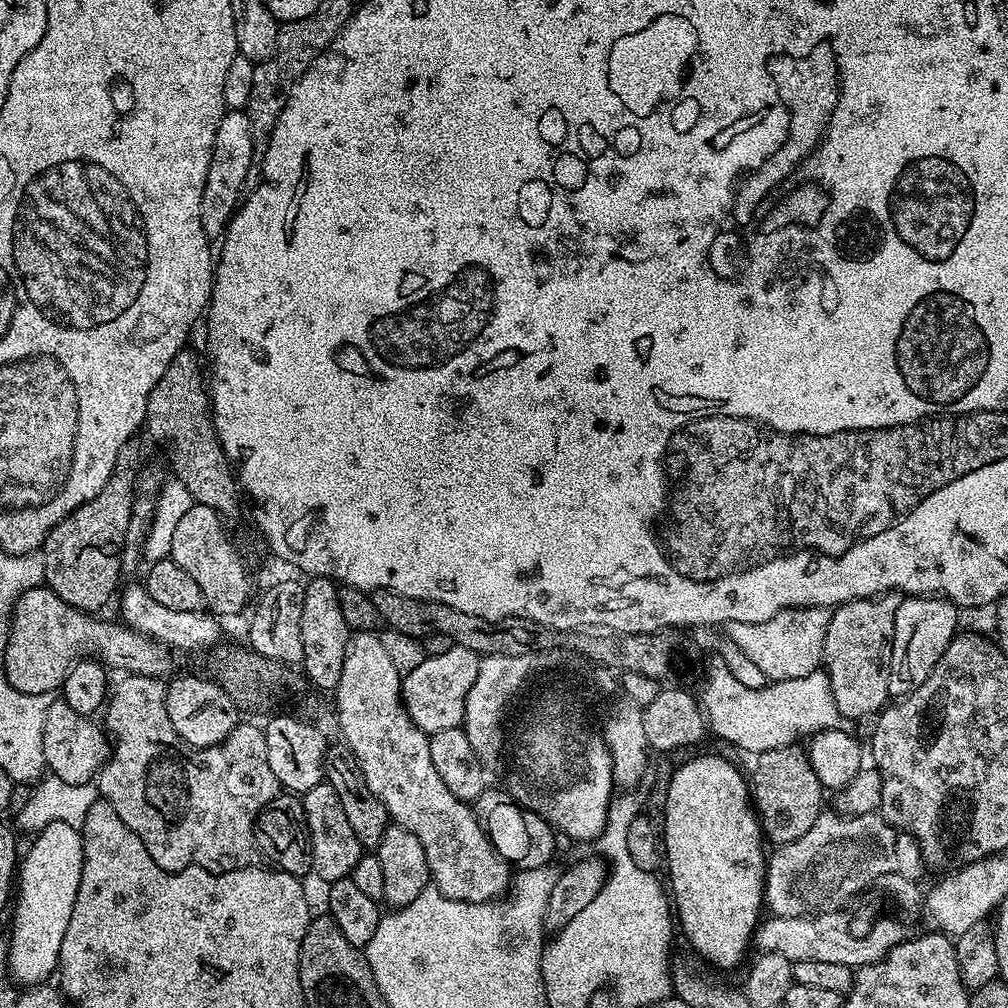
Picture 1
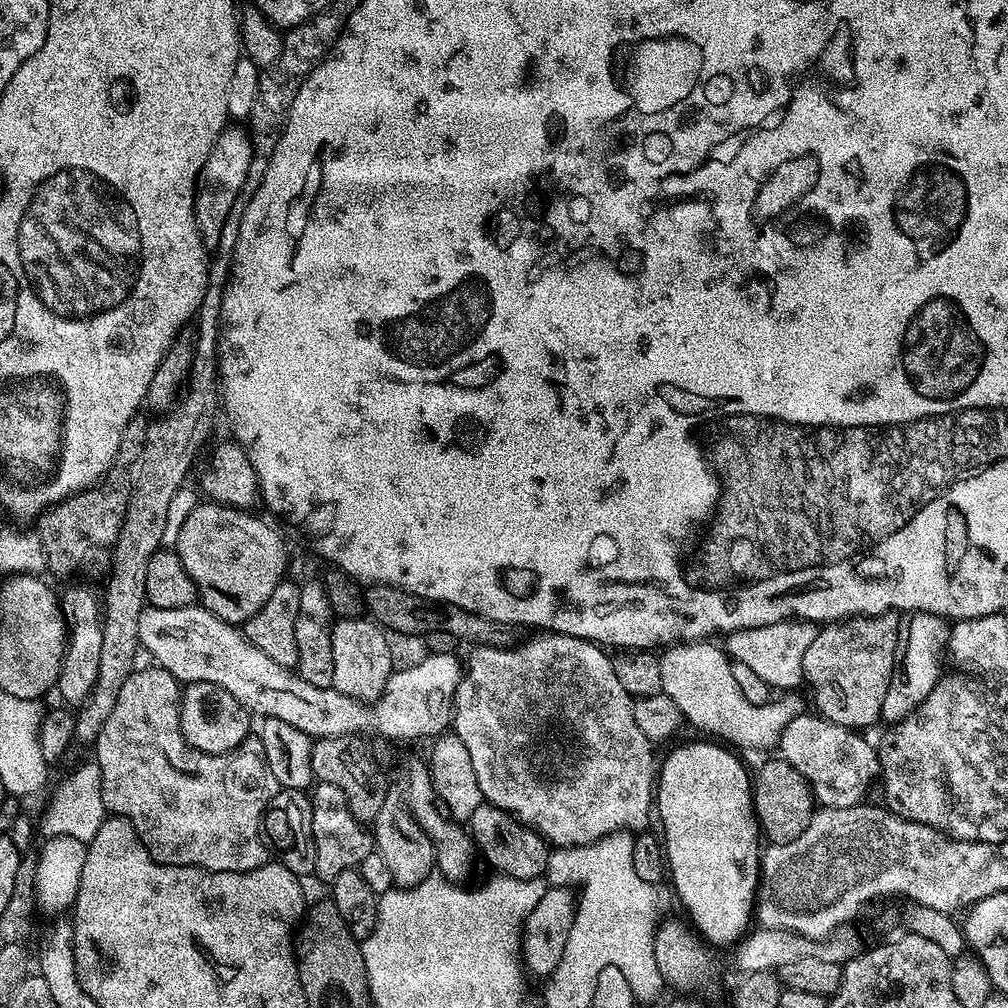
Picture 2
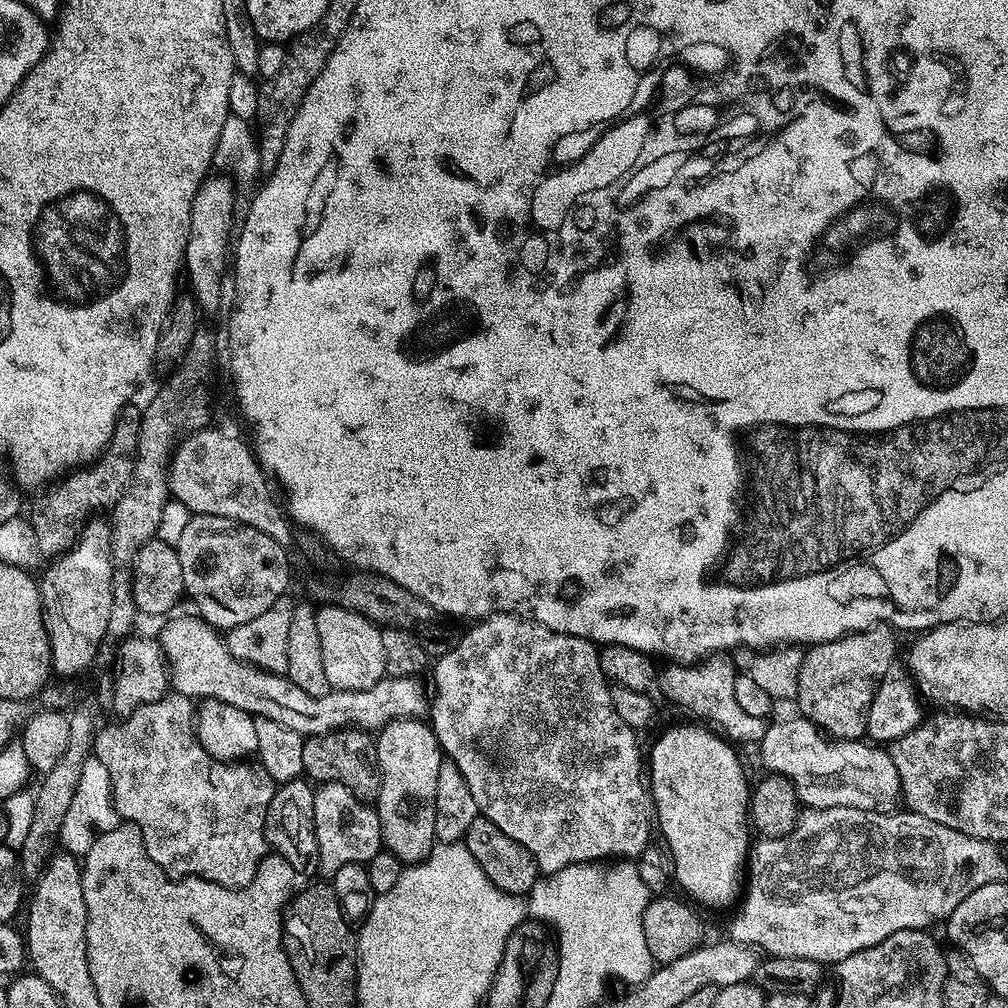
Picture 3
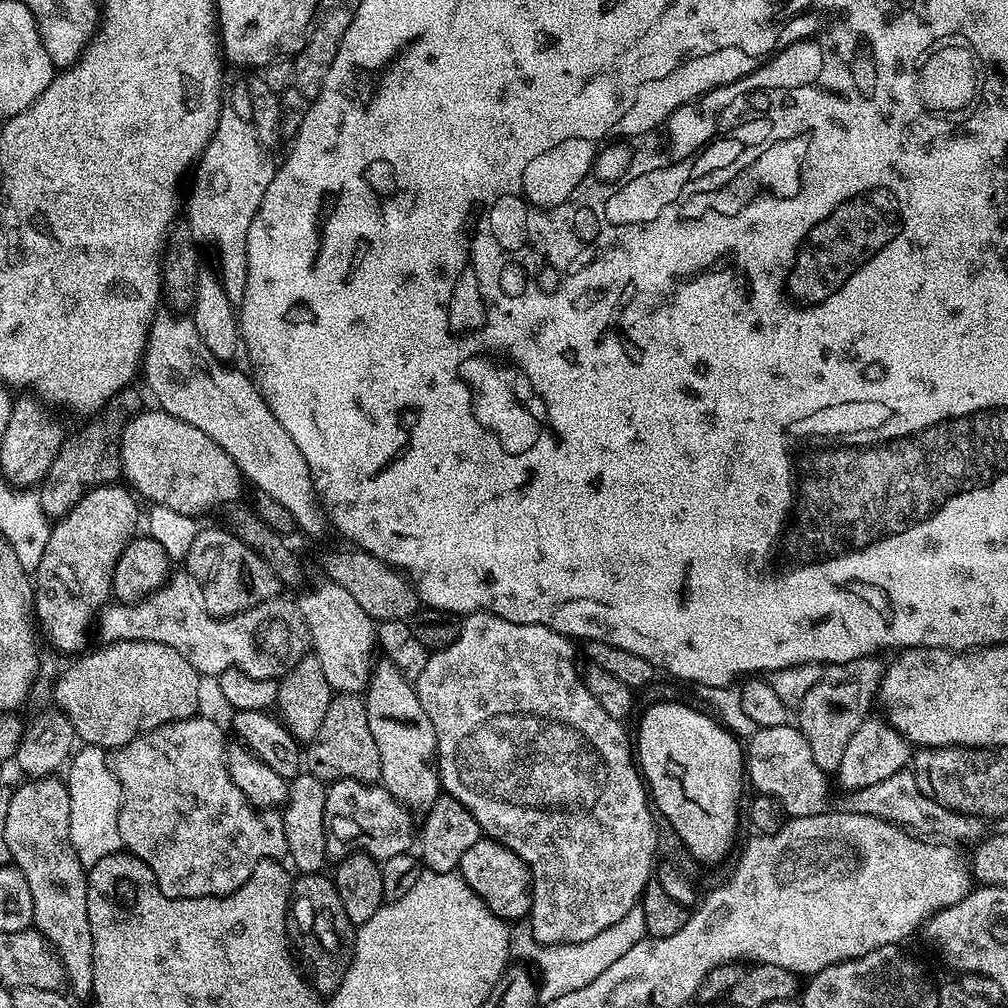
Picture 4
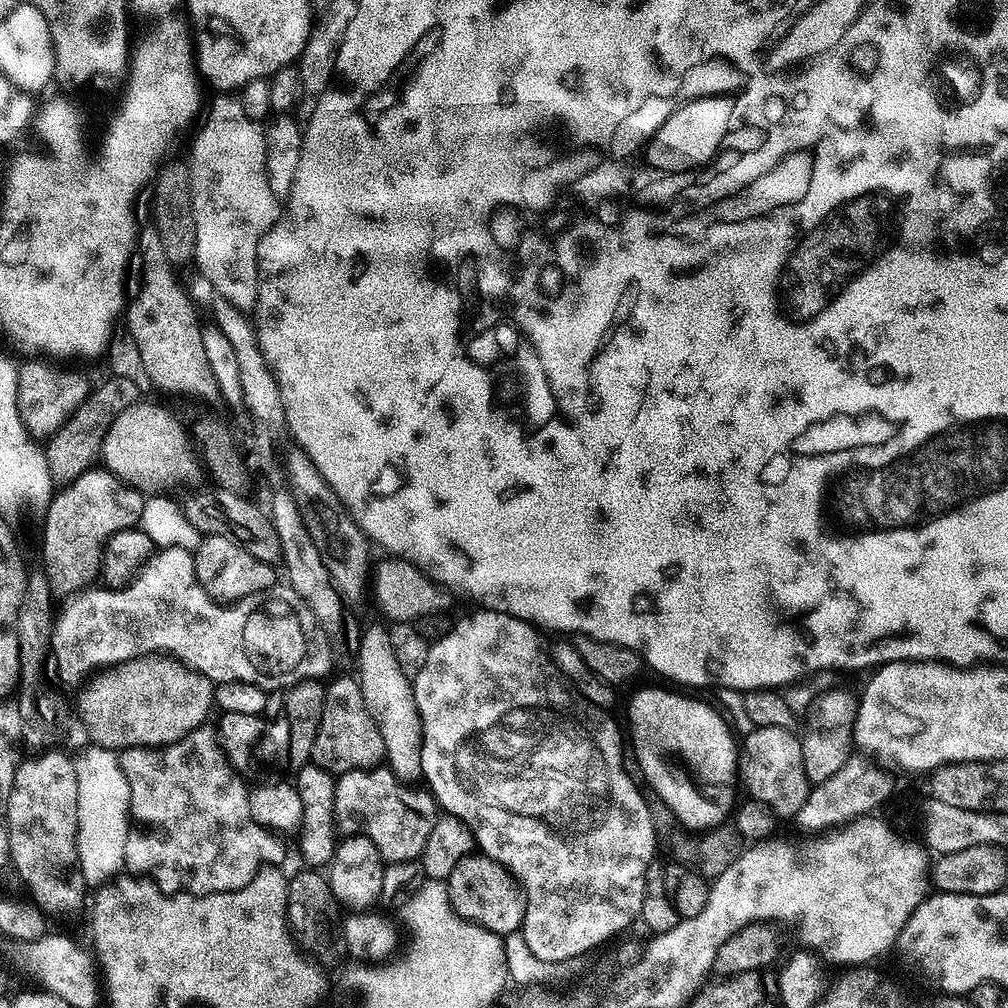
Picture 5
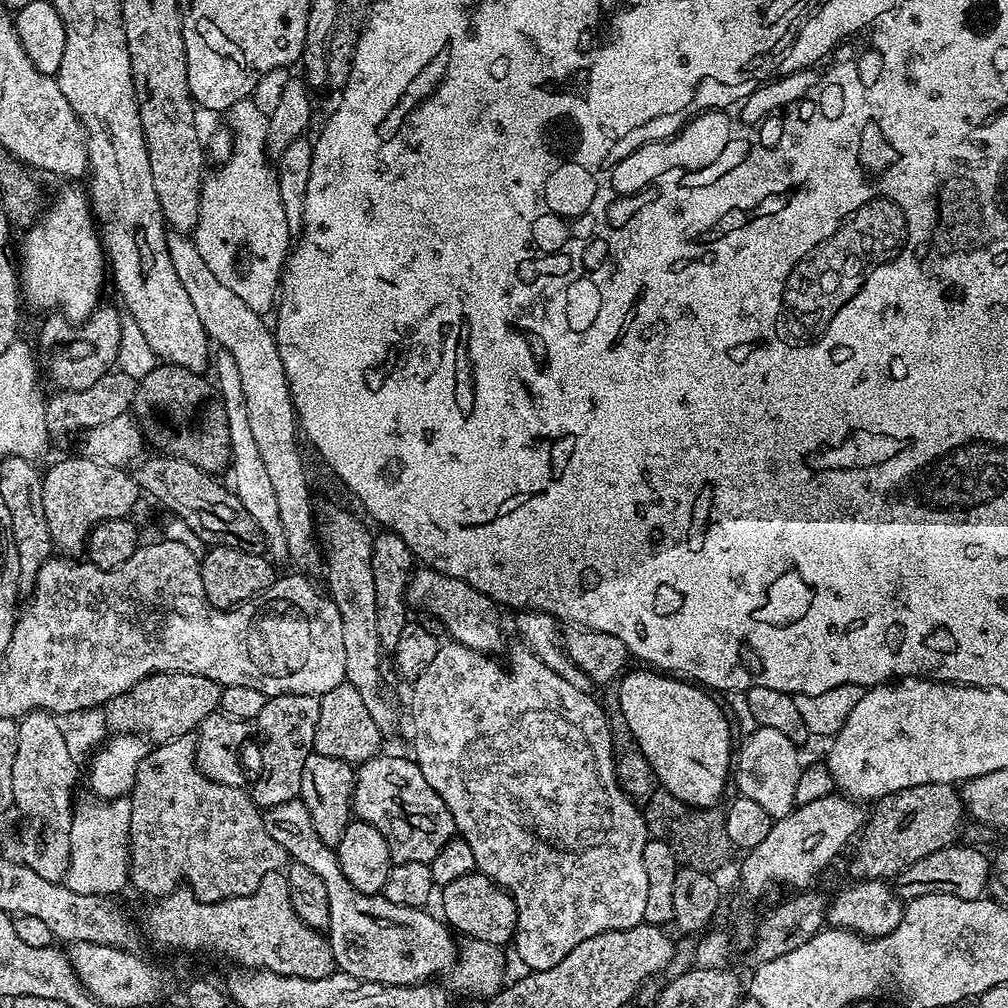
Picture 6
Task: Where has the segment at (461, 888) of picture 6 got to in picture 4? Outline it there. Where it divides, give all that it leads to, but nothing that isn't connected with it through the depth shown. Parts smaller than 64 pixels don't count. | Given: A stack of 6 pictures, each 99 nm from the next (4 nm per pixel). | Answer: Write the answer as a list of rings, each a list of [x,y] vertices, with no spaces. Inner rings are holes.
[[[482,838],[466,850],[460,859],[458,869],[462,879],[468,883],[470,890],[486,902],[486,906],[494,915],[500,916],[505,922],[520,920],[532,911],[532,872],[528,866],[516,866],[516,855],[505,844],[491,838]]]

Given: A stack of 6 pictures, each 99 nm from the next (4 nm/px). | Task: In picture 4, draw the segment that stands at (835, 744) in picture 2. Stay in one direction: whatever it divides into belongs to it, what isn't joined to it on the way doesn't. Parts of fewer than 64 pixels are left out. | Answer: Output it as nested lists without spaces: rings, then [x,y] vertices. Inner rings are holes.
[[[791,723],[756,729],[746,744],[746,776],[757,793],[772,797],[789,817],[813,816],[829,807],[829,777],[814,762],[810,742]],[[911,770],[890,774],[890,778],[882,778],[882,782],[874,786],[858,788],[849,791],[847,795],[847,811],[888,820],[892,824],[899,824],[901,828],[907,828],[921,837],[931,838],[937,842],[976,842],[982,836],[979,826],[981,823],[975,817],[962,815],[939,804],[931,794],[921,790],[916,781],[916,773]]]

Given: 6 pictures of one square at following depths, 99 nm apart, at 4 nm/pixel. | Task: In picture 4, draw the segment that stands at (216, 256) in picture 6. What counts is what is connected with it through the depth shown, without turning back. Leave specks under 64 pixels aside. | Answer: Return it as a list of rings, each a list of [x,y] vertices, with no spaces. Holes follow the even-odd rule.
[[[230,106],[221,107],[218,126],[195,165],[194,175],[191,177],[192,193],[189,196],[187,193],[186,196],[186,227],[197,241],[210,240],[216,246],[216,252],[220,255],[218,275],[226,290],[226,298],[230,298],[234,306],[239,306],[246,294],[246,238],[250,222],[254,222],[254,214],[258,214],[258,206],[262,206],[262,198],[266,195],[266,186],[270,186],[278,167],[277,161],[272,161],[268,154],[269,149],[259,140],[251,120],[242,118]]]

